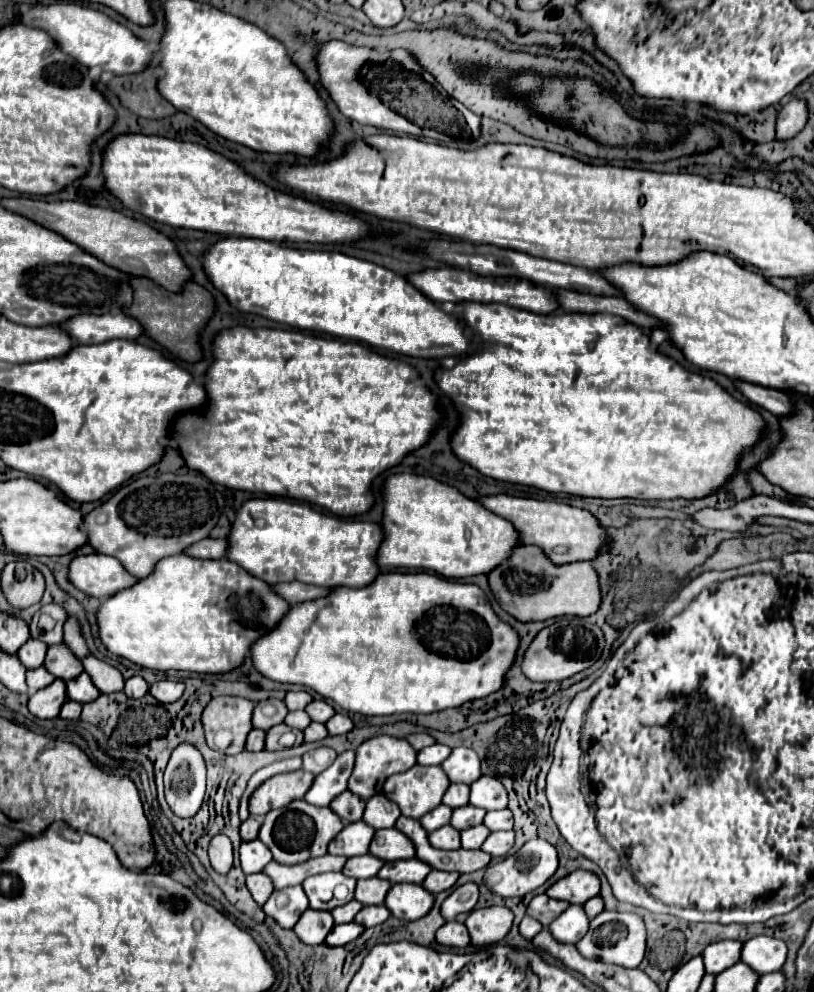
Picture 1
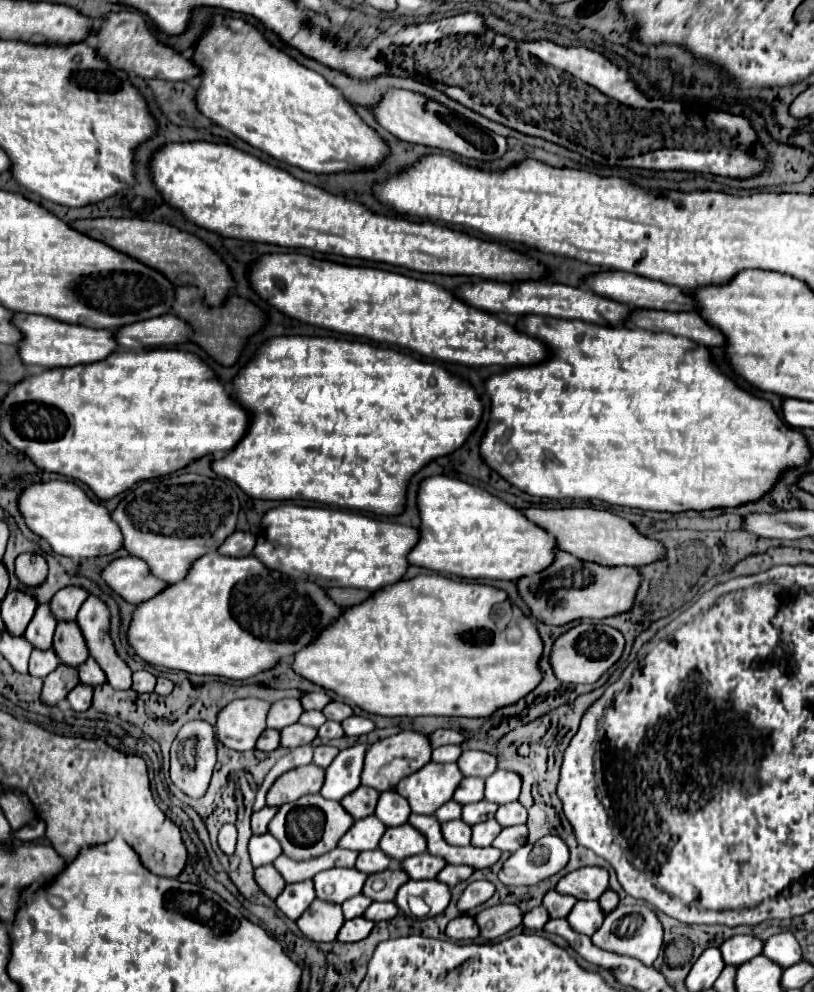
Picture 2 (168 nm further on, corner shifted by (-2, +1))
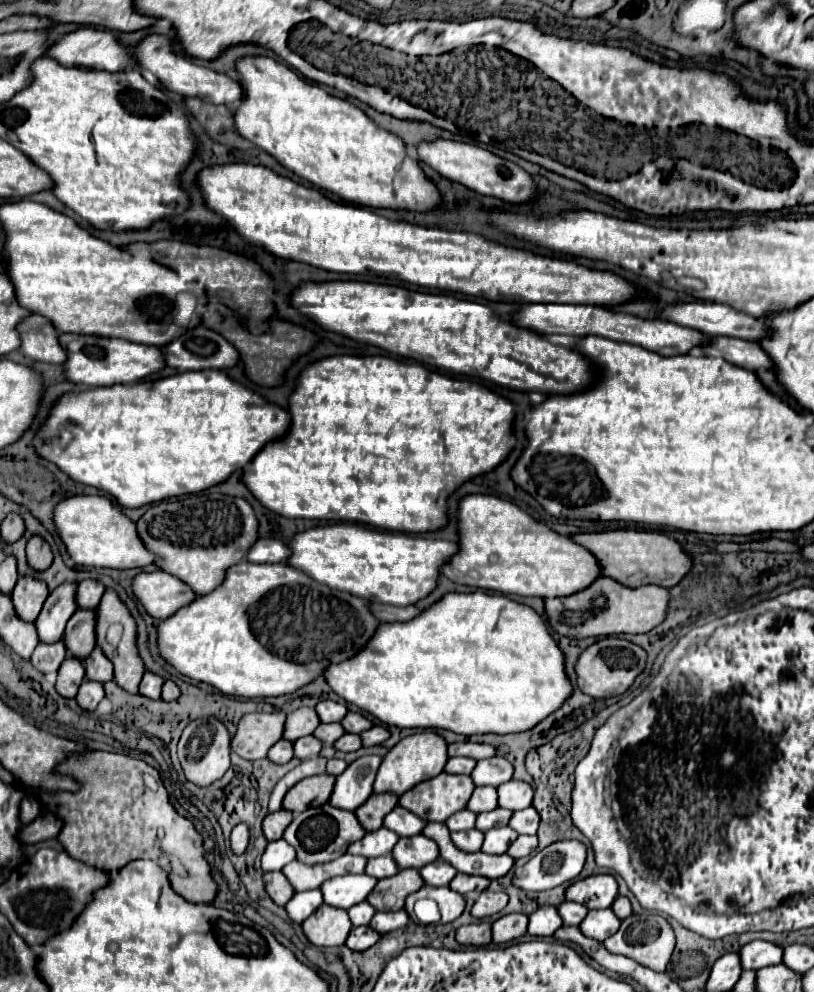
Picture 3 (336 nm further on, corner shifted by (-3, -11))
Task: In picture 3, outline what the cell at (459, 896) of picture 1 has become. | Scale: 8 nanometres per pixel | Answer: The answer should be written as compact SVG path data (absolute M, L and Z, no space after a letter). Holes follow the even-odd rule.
M484 890L476 904L472 906L472 916L474 918L486 918L492 914L498 914L504 906L508 904L508 894L506 892L490 892Z

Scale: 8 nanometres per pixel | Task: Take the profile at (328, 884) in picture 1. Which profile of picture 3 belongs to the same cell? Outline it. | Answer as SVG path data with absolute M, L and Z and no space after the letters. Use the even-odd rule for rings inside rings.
M344 874L324 882L320 888L326 904L348 910L350 906L366 900L368 894L374 890L376 882L378 880L368 874Z

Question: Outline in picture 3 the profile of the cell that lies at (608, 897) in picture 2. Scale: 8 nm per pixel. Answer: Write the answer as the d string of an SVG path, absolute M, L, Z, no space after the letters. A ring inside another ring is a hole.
M618 896L614 900L614 904L612 904L612 910L616 912L616 916L620 920L624 920L624 918L628 918L632 914L632 904L630 904L630 900L626 896Z

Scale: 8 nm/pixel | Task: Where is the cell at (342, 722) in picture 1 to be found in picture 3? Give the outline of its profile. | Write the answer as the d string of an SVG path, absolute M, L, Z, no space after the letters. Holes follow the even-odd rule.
M374 726L374 728L366 730L366 732L362 732L360 736L362 736L364 746L376 746L376 744L382 744L384 740L388 740L390 732L388 732L386 726Z

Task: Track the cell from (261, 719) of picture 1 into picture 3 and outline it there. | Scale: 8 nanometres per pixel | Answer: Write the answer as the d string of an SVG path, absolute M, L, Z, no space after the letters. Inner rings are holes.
M306 706L298 708L298 710L290 712L288 718L286 718L284 738L294 742L302 736L310 736L318 726L320 726L320 718L316 716L314 708L306 708Z

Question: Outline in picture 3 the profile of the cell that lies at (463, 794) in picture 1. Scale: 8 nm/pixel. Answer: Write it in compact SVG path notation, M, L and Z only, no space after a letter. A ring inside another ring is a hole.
M478 786L468 802L468 810L476 812L476 814L494 810L496 806L498 806L498 792L494 786Z

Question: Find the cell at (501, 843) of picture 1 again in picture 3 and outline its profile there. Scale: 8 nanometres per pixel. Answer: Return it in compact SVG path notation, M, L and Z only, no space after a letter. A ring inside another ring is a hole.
M518 836L518 838L512 842L512 846L508 848L508 854L510 854L514 860L518 860L518 858L528 856L532 850L536 850L536 846L538 846L538 836Z

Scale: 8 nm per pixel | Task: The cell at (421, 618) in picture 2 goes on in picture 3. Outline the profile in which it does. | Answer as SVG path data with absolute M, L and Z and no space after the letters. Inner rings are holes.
M452 592L410 622L382 624L360 654L330 666L324 676L338 696L374 714L384 724L444 728L464 736L530 730L572 696L566 656L552 638L544 618L526 604L486 592Z

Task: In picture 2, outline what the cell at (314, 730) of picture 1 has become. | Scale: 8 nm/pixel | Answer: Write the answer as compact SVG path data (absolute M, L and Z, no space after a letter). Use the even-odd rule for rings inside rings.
M325 722L321 728L319 728L319 734L317 734L321 740L331 740L331 738L341 738L343 736L343 728L339 722Z

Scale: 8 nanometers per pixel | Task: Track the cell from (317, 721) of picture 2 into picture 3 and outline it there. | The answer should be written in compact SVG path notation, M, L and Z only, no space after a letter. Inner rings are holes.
M336 722L336 724L320 724L314 732L316 738L320 738L324 744L334 744L340 736L344 736L344 728Z

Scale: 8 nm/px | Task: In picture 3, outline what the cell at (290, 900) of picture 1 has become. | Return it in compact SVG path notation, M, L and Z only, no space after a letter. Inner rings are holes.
M306 890L306 892L296 892L292 900L286 904L288 916L294 922L304 922L320 904L322 904L322 892L318 890Z

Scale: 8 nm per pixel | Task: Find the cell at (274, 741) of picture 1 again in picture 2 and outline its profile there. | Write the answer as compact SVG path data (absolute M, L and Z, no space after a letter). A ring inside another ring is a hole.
M291 724L281 730L281 746L285 748L295 748L295 746L305 746L317 736L315 728L303 726L303 724Z

